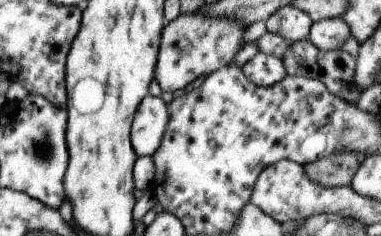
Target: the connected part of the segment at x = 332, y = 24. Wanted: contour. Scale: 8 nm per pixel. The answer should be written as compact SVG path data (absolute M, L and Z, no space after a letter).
M326 18L312 22L306 39L322 51L338 50L351 36L346 22L340 18Z

